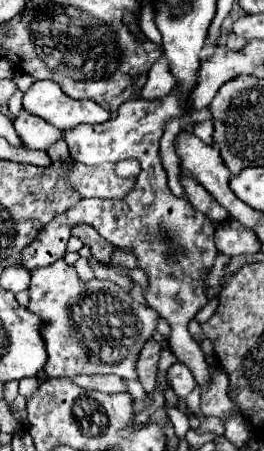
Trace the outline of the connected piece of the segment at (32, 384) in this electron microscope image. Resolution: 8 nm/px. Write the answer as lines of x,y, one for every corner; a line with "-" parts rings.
25,377
19,381
19,391
20,395
24,395
24,397
30,397
36,389
38,389
38,385
40,385
40,381
36,379
36,377

